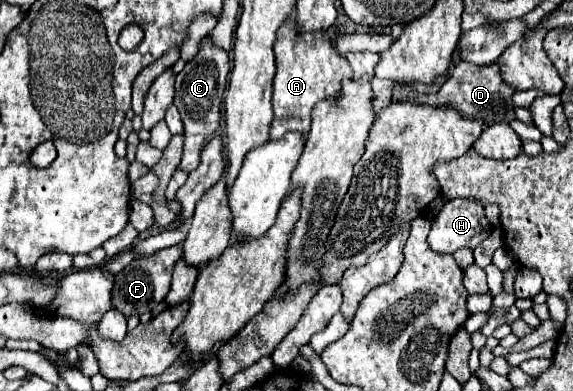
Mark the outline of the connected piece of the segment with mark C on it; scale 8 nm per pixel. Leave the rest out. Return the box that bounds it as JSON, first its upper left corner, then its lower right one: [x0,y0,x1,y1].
[175,36,231,172]

